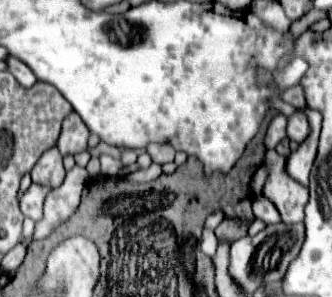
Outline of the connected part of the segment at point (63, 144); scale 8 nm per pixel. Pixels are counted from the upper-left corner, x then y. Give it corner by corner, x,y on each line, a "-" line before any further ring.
72,112
62,124
62,134
60,134
56,146
62,156
68,156
68,154
74,156
88,148
88,136
90,136
90,132
88,132
86,124
78,118
76,112

